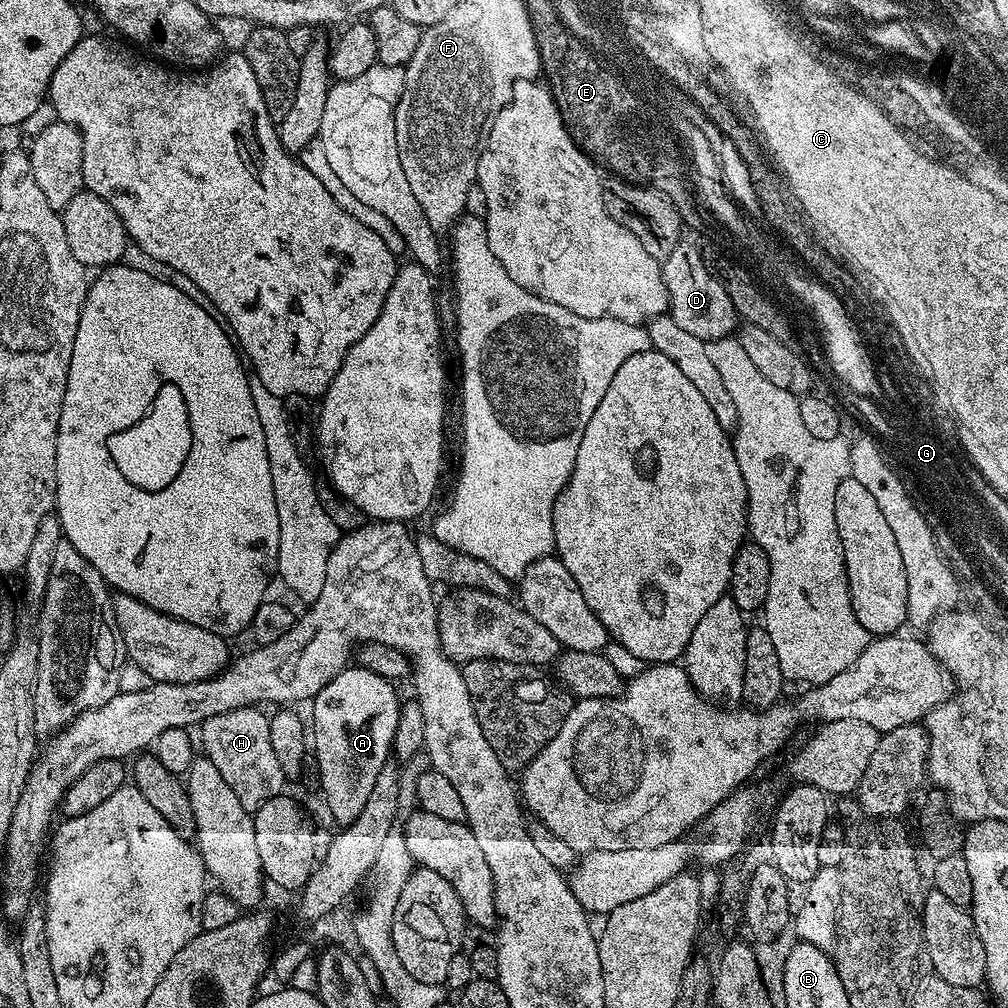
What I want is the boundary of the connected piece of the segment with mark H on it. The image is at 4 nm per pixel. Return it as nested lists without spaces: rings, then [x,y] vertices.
[[[249,706],[247,708],[236,708],[234,711],[228,711],[226,714],[218,714],[213,716],[213,718],[210,718],[208,720],[204,720],[203,723],[200,725],[198,732],[200,732],[200,740],[198,736],[198,742],[200,745],[200,742],[202,744],[202,748],[204,750],[203,755],[205,756],[205,759],[208,759],[210,762],[214,763],[214,766],[218,769],[218,774],[222,776],[223,779],[225,779],[226,784],[230,786],[230,790],[234,791],[234,794],[238,797],[238,802],[241,803],[242,808],[250,813],[255,813],[258,809],[261,808],[262,804],[266,801],[268,801],[270,798],[279,795],[283,791],[283,784],[286,784],[285,776],[280,768],[280,765],[277,761],[277,757],[274,753],[274,749],[270,743],[270,721],[269,717],[266,714],[262,714],[263,712],[261,709],[258,709],[254,706]]]

